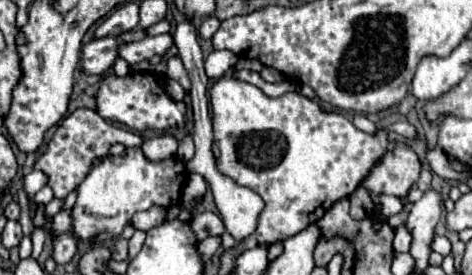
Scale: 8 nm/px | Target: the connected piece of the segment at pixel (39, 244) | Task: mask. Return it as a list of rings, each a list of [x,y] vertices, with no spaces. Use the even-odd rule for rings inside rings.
[[[35,227],[35,229],[33,229],[33,233],[31,233],[31,239],[33,239],[33,255],[31,255],[31,257],[35,257],[35,259],[39,257],[39,253],[41,253],[41,249],[43,249],[45,235],[49,235],[45,227]]]

